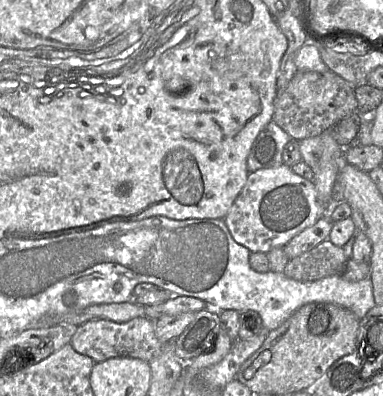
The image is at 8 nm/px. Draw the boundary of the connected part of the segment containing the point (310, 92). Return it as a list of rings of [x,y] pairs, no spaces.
[[[330,70],[324,73],[297,71],[283,90],[277,90],[273,121],[287,132],[291,139],[303,140],[319,136],[357,111],[355,86],[357,85],[350,84]]]

